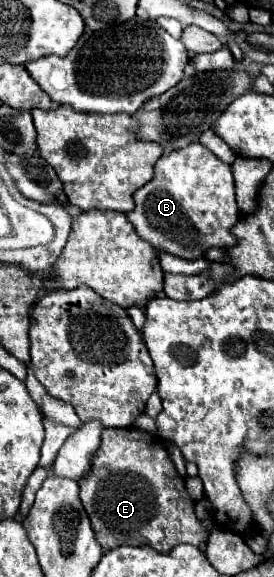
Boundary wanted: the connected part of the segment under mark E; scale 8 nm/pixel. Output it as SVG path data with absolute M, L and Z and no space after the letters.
M138 427L102 429L102 445L92 457L90 473L78 483L82 505L104 551L120 545L150 545L168 553L180 543L200 547L208 539L208 529L194 513L194 501L186 493L166 443Z

